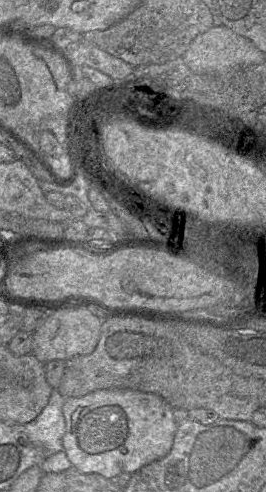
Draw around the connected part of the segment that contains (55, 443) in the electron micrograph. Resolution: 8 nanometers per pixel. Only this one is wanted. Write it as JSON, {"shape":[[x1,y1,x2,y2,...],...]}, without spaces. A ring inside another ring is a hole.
{"shape":[[58,389,51,392,49,401,42,412,24,425,28,439,46,451,46,458,63,450,63,436,66,422,63,414,65,397]]}

